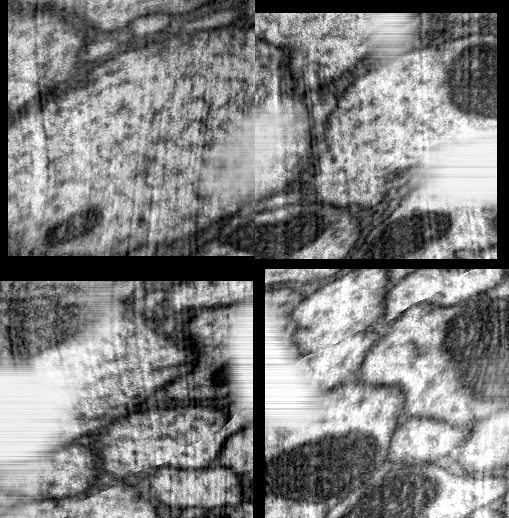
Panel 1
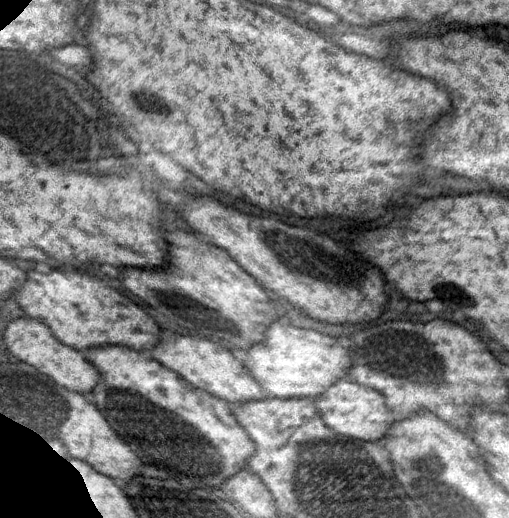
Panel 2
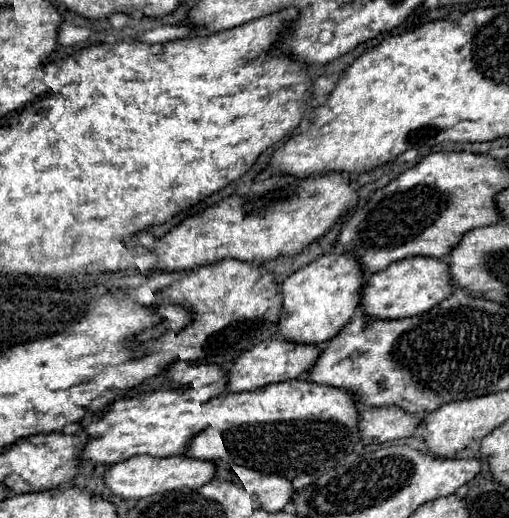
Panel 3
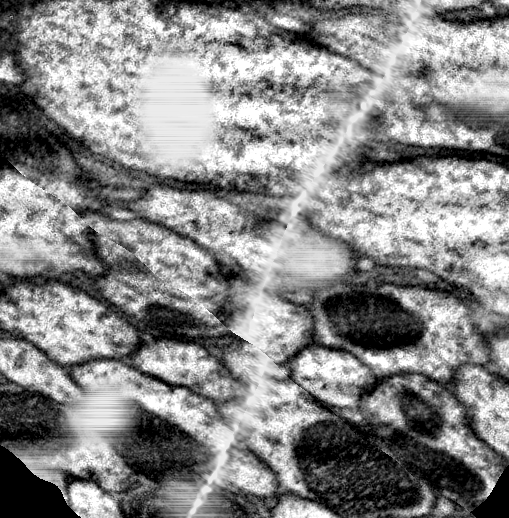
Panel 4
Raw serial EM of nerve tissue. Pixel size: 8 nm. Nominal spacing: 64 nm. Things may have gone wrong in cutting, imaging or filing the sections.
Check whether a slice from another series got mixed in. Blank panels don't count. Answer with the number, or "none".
none

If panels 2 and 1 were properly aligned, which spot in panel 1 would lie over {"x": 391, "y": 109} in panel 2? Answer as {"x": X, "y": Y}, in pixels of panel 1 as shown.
{"x": 250, "y": 61}

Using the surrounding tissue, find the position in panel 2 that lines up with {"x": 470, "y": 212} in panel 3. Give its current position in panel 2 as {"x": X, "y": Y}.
{"x": 434, "y": 393}

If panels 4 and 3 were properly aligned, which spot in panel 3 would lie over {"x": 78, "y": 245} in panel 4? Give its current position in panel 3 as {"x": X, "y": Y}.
{"x": 103, "y": 365}

